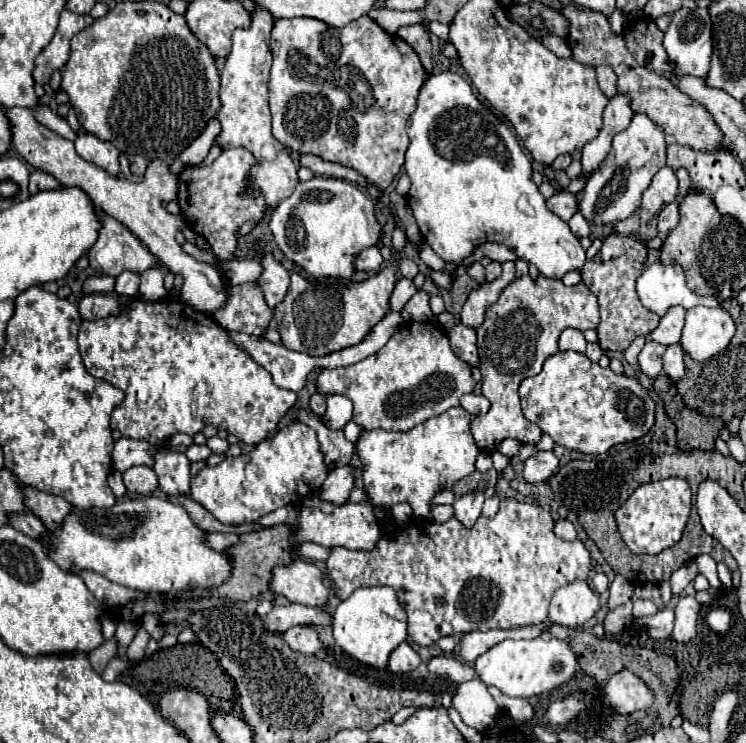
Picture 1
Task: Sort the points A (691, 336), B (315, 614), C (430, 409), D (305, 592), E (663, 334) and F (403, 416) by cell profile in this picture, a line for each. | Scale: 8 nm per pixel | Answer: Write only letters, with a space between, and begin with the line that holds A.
A
B
C F
D
E

